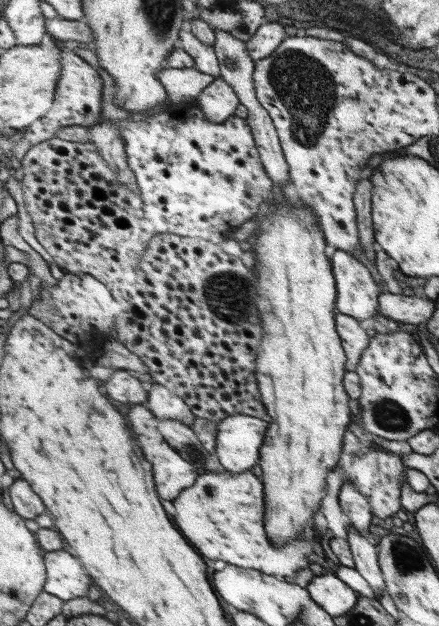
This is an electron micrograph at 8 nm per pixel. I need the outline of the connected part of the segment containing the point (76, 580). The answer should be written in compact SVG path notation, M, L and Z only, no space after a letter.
M52 551L45 554L49 578L45 583L46 593L64 601L86 597L92 579L84 571L80 559L68 551Z

